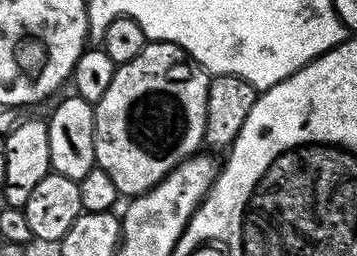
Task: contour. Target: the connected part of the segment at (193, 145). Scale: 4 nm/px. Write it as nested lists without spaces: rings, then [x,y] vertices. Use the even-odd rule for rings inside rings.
[[[160,42],[146,43],[145,48],[139,56],[126,64],[117,65],[115,78],[111,82],[111,86],[107,86],[107,91],[103,93],[103,98],[99,98],[99,102],[94,107],[93,113],[95,114],[95,130],[97,131],[97,137],[95,138],[96,167],[101,168],[111,177],[111,182],[115,182],[115,190],[118,194],[125,198],[142,196],[147,190],[154,188],[160,180],[167,178],[167,174],[171,174],[171,170],[175,170],[175,166],[182,164],[188,156],[198,155],[199,149],[205,142],[207,90],[209,89],[210,79],[210,73],[206,72],[201,65],[194,62],[181,48],[166,47],[166,45]]]

